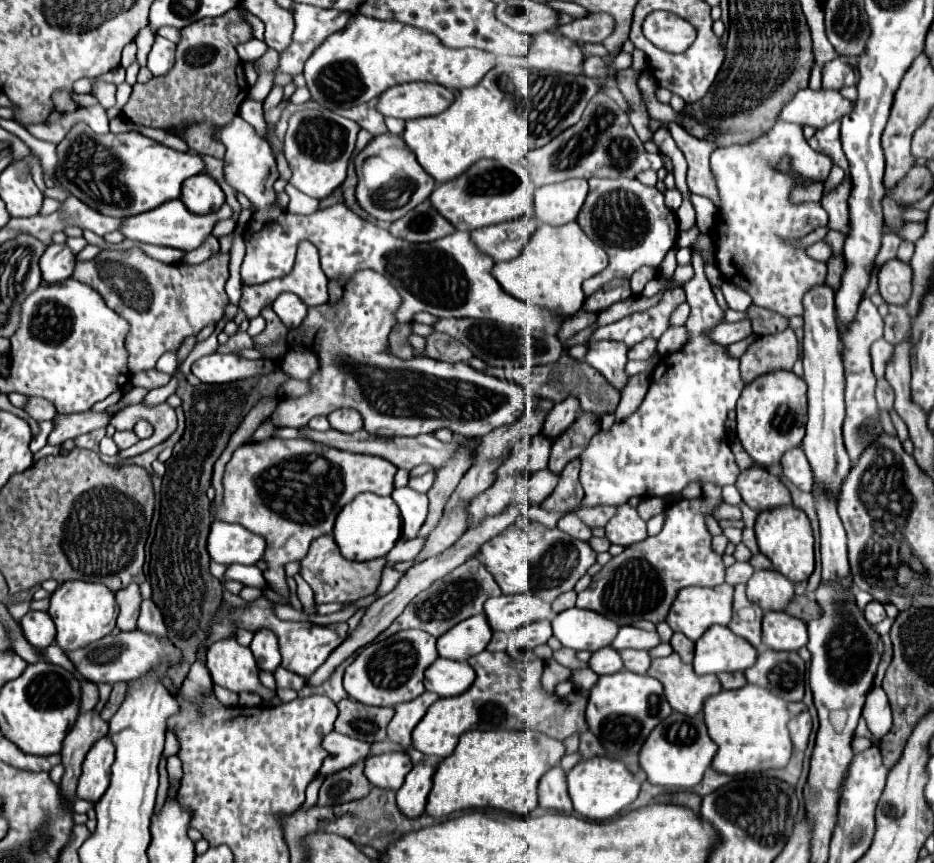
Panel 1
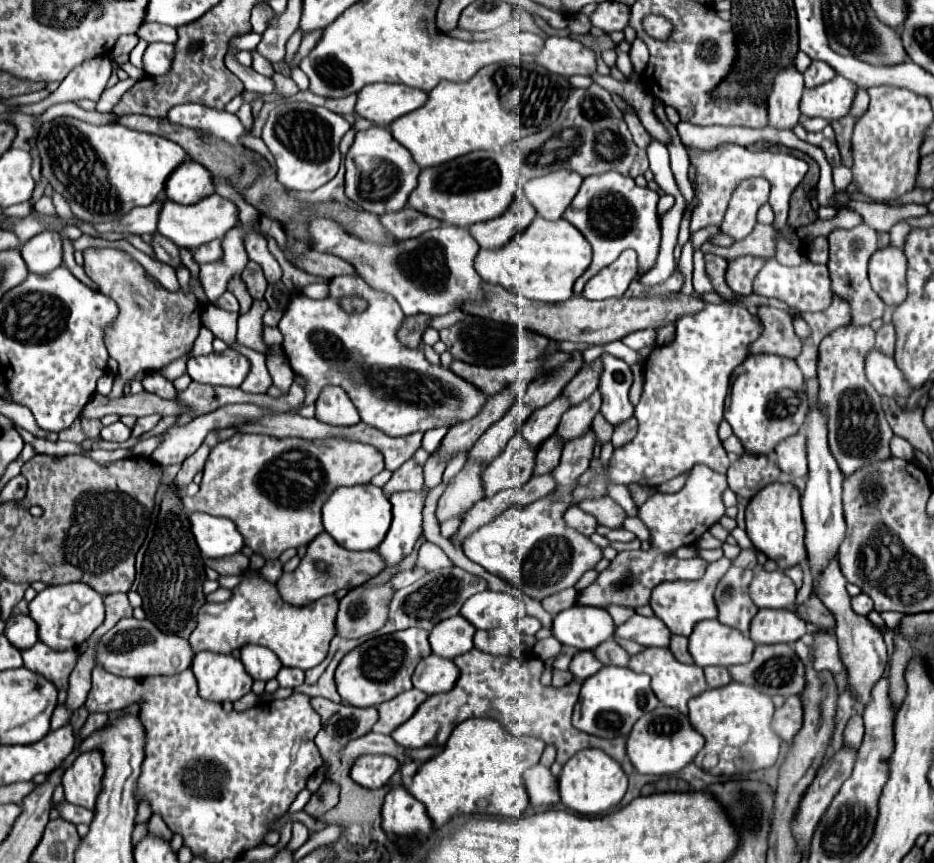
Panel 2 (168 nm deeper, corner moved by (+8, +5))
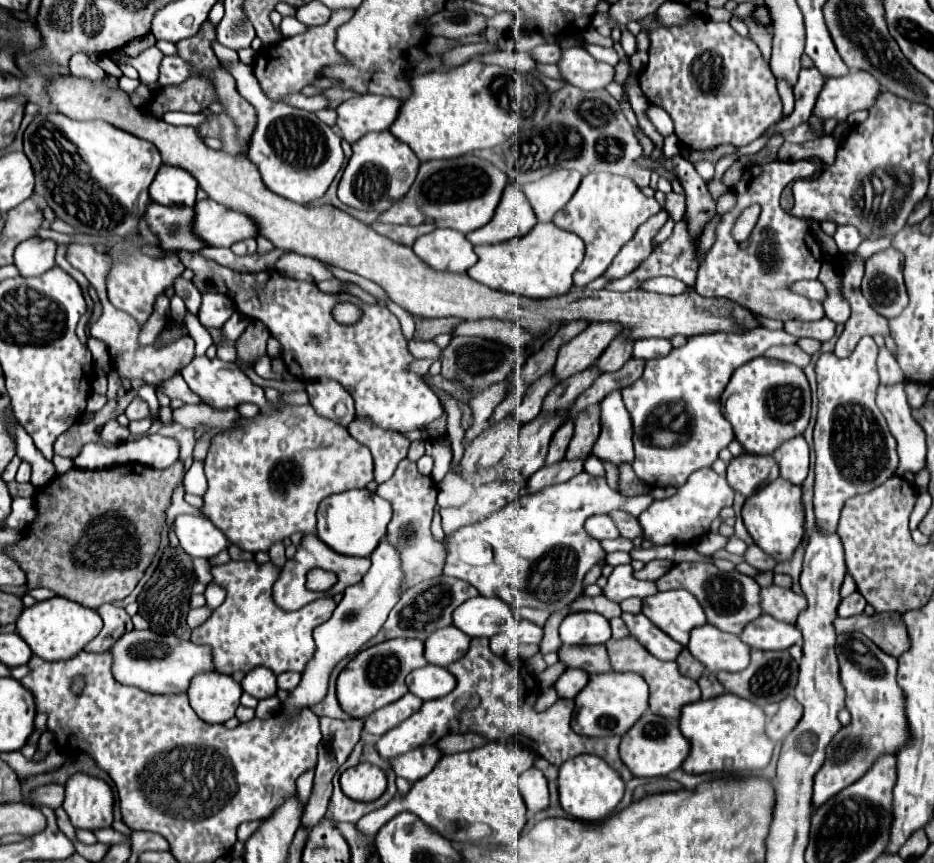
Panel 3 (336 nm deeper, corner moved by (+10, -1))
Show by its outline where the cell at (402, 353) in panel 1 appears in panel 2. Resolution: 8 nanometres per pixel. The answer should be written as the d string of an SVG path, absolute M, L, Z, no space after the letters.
M418 315L418 317L406 317L402 327L400 327L400 341L406 345L406 347L418 347L420 341L422 341L422 333L428 329L428 323L430 323L432 317L426 317L426 315Z

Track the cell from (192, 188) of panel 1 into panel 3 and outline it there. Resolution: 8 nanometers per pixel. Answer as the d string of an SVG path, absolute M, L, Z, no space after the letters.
M164 165L150 187L150 199L160 205L194 207L198 181L194 175L180 167Z

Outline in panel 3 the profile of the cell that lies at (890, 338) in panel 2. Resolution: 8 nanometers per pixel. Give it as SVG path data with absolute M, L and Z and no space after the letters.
M880 347L878 351L878 373L880 373L880 383L896 383L904 379L904 373L900 371L900 365L896 363L888 347Z

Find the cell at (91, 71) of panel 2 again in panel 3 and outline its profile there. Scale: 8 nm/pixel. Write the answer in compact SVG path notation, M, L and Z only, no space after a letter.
M76 53L70 59L70 75L78 77L78 79L88 79L92 83L102 81L106 77L104 69L98 63L94 63L92 59L88 59L88 55L84 55L84 53Z

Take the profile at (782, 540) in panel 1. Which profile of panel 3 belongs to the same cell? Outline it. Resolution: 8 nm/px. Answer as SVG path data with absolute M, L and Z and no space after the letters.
M778 477L774 483L768 483L760 491L756 491L756 495L746 499L746 503L742 507L742 519L744 519L744 525L750 533L750 537L764 553L778 559L778 563L788 561L804 539L802 489L798 485L792 485Z

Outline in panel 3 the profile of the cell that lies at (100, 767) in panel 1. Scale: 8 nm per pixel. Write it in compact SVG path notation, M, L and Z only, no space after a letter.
M76 773L66 781L64 811L76 829L100 829L112 825L114 795L104 779Z

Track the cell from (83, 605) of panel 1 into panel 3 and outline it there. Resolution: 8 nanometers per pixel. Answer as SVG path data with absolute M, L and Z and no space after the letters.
M52 597L48 601L34 603L32 607L24 609L16 621L18 635L30 645L34 655L46 661L70 659L70 655L82 651L82 647L100 633L100 627L102 627L102 619L94 609L64 597Z

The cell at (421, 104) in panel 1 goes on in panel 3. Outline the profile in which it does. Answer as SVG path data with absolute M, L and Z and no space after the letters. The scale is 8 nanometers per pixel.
M356 95L344 101L338 113L338 127L342 137L350 143L358 141L366 133L372 131L386 131L396 121L402 101L396 97L382 97L382 95Z

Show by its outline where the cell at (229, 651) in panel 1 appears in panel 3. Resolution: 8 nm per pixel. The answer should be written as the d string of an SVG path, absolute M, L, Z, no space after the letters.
M218 671L198 673L190 687L190 705L206 723L226 723L240 705L242 687L230 675Z

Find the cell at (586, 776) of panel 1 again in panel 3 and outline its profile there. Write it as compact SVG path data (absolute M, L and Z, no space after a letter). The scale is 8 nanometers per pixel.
M578 755L560 767L558 791L562 809L580 821L598 821L608 817L624 795L624 781L620 775L596 755Z

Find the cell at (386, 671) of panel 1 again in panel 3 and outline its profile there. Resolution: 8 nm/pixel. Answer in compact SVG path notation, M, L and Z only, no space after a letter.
M392 639L364 649L342 669L336 679L338 703L350 717L364 719L372 711L390 705L406 695L406 675L418 667L424 667L426 663L428 661L424 659L424 643L420 639Z

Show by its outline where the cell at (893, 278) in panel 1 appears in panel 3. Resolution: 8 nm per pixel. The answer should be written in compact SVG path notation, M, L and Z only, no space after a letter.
M894 247L874 253L870 259L866 259L862 291L868 303L886 319L898 317L908 305L902 263L904 255Z

